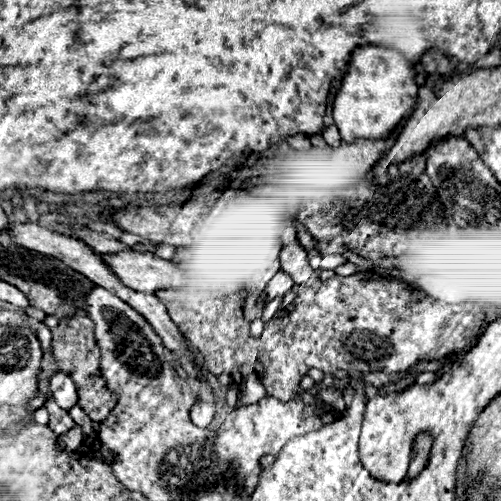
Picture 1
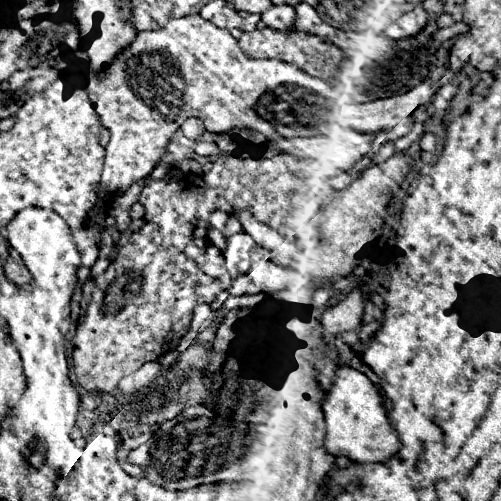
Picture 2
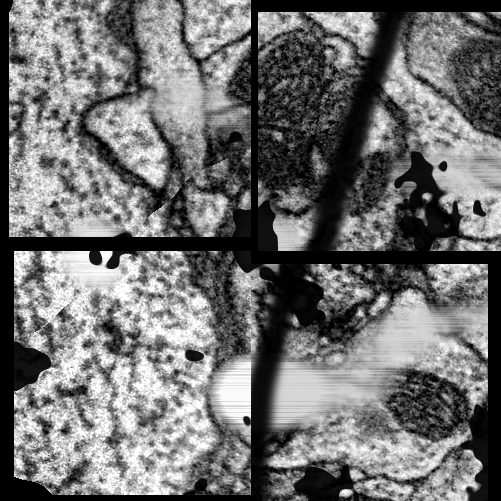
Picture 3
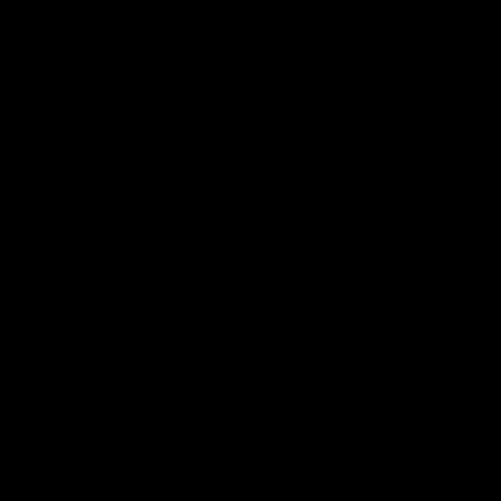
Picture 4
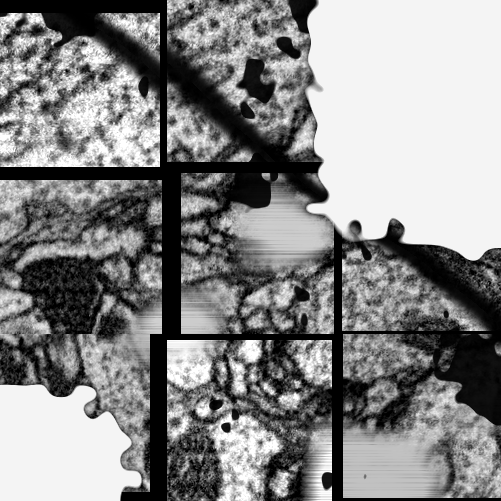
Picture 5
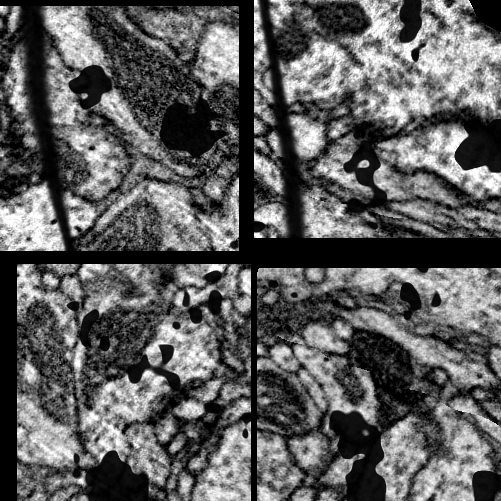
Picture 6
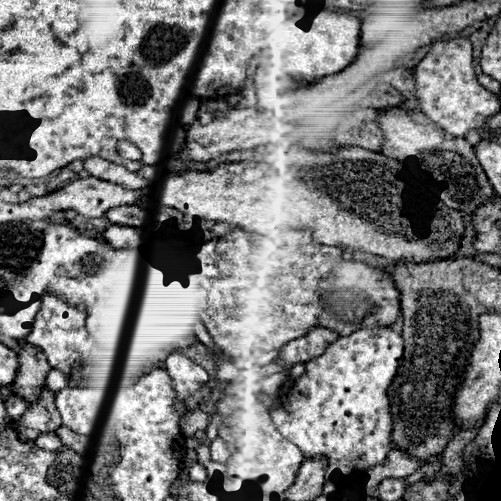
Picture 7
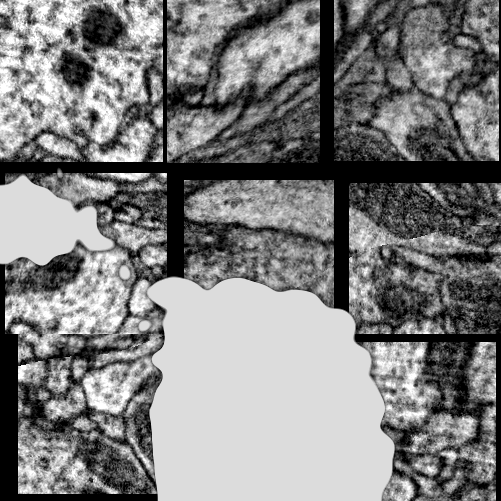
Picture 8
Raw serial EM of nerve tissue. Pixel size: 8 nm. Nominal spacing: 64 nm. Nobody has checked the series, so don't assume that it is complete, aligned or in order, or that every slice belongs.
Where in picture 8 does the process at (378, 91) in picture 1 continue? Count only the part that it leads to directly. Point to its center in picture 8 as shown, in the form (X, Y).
(269, 53)

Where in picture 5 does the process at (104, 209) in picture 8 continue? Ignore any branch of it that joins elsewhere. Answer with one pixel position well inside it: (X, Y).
(194, 245)

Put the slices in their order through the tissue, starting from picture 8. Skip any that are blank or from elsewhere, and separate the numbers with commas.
8, 7, 6, 5, 3, 2, 1

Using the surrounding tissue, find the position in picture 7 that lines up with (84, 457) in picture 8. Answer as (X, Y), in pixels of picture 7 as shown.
(56, 482)

